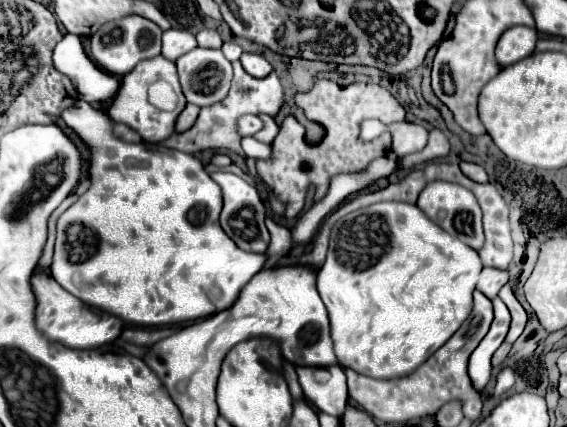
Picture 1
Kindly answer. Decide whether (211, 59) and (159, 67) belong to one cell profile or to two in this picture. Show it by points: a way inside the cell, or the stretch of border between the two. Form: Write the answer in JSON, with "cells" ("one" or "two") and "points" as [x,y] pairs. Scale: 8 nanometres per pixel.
{"cells":"two","points":[[175,62],[179,74],[179,81],[184,96],[186,97],[187,103]]}

